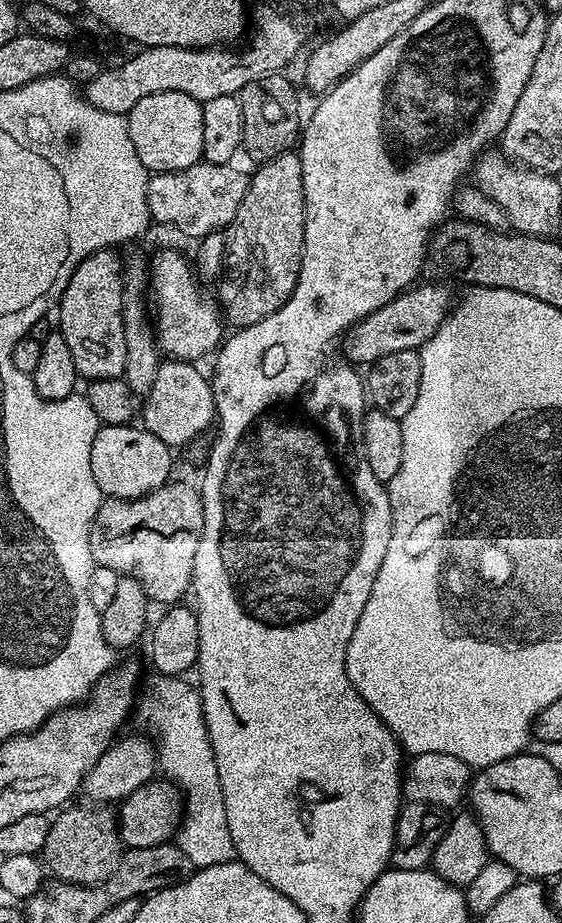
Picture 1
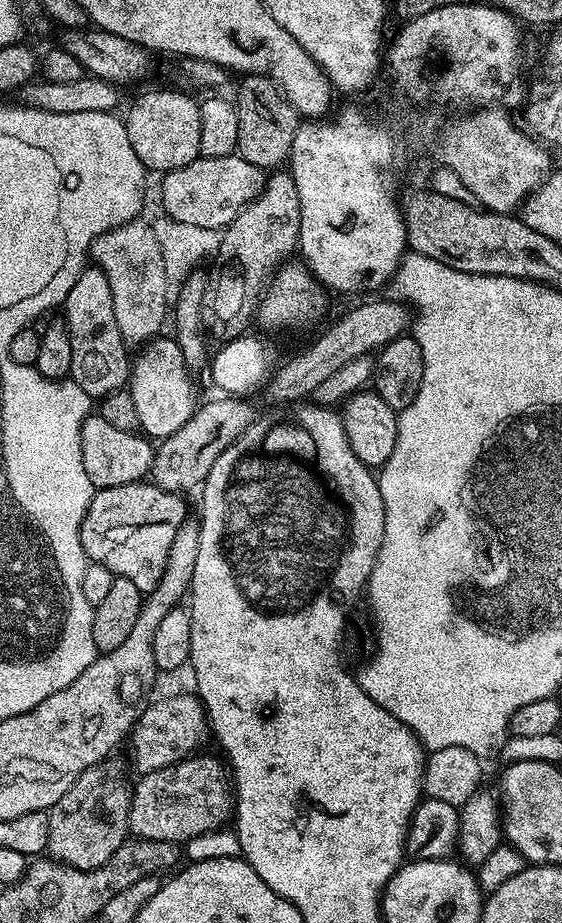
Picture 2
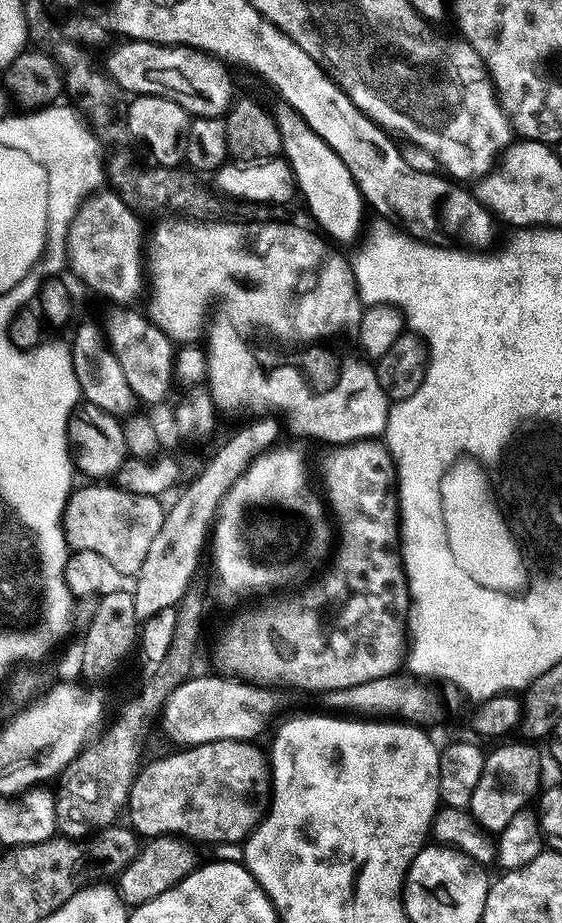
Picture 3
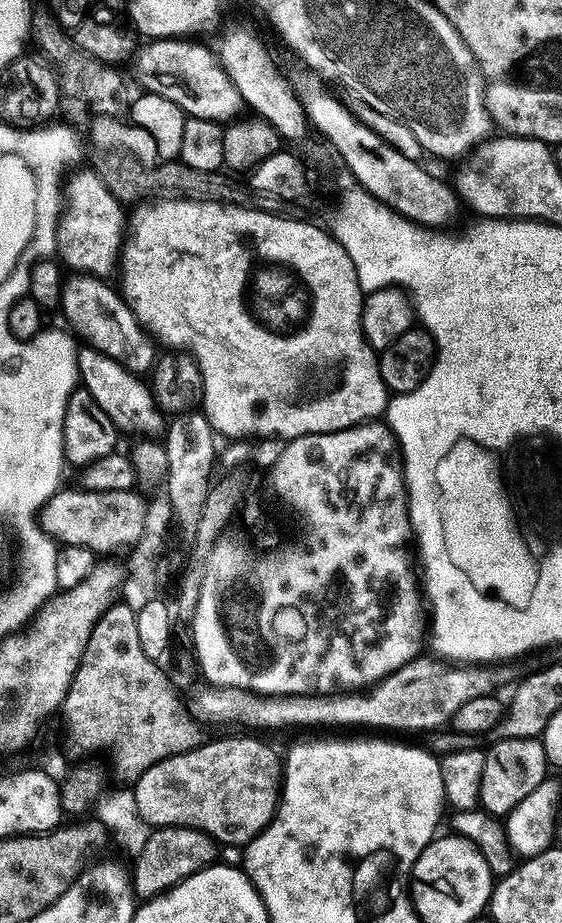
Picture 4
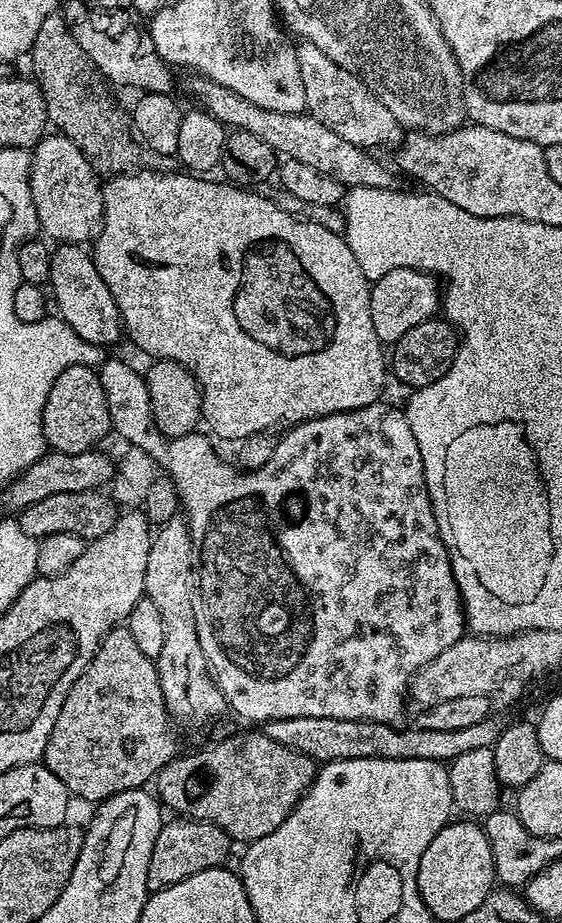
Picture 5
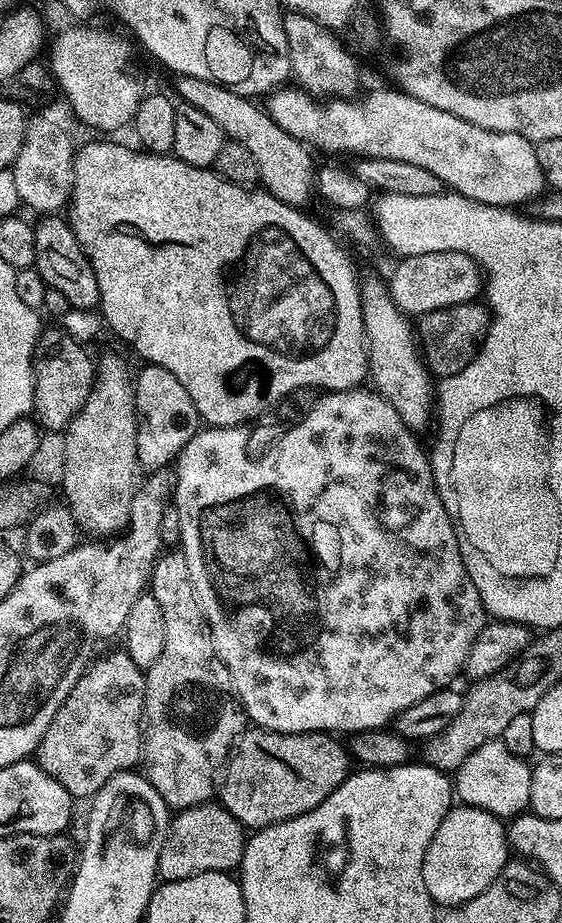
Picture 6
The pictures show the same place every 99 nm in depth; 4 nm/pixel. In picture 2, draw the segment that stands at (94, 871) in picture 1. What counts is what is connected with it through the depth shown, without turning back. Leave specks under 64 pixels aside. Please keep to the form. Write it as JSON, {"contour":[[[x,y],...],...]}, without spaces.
{"contour":[[[112,762],[88,767],[47,812],[49,855],[59,863],[72,865],[76,869],[100,868],[129,835],[131,805],[131,785],[120,777]]]}

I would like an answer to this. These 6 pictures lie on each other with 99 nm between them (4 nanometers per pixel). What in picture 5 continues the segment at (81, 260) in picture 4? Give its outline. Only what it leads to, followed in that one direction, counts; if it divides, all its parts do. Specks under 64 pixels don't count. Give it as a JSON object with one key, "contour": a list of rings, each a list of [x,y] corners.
{"contour":[[[45,134],[31,149],[28,185],[32,191],[32,205],[38,214],[39,231],[45,232],[43,235],[49,241],[84,246],[97,235],[100,219],[104,217],[102,184],[82,150],[78,150],[70,138]]]}

